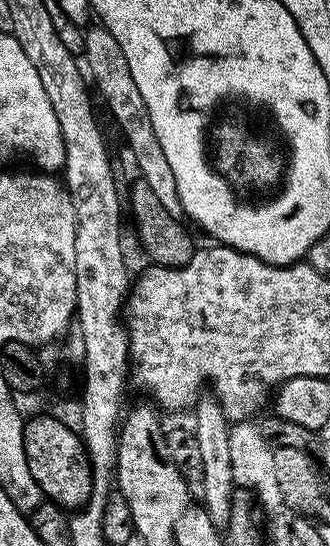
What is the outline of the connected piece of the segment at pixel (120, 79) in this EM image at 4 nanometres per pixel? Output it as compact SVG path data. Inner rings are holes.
M92 24L84 30L83 61L90 75L91 85L95 93L104 97L136 166L140 169L139 177L158 196L159 202L176 219L185 217L182 200L178 200L178 184L174 184L174 171L166 164L166 155L162 152L162 144L158 144L158 136L154 136L154 124L150 124L150 112L146 108L146 100L142 100L142 92L138 92L138 84L134 84L134 75L130 73L130 64L126 60L126 52L118 45L118 40L110 36L103 24ZM88 61L88 66L87 62ZM92 73L92 78L91 74ZM97 90L97 91L96 91Z

